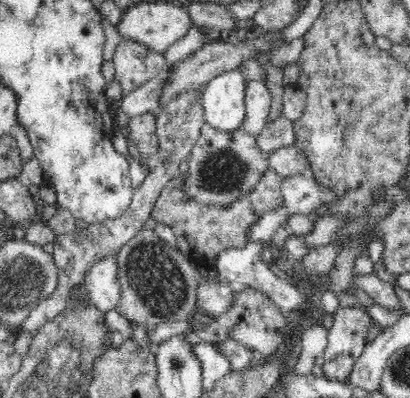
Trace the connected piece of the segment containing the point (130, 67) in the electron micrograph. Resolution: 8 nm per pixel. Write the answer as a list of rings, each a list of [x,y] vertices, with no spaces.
[[[123,38],[117,45],[112,61],[115,80],[121,84],[124,94],[129,94],[151,79],[162,77],[169,69],[165,55],[131,38]]]

